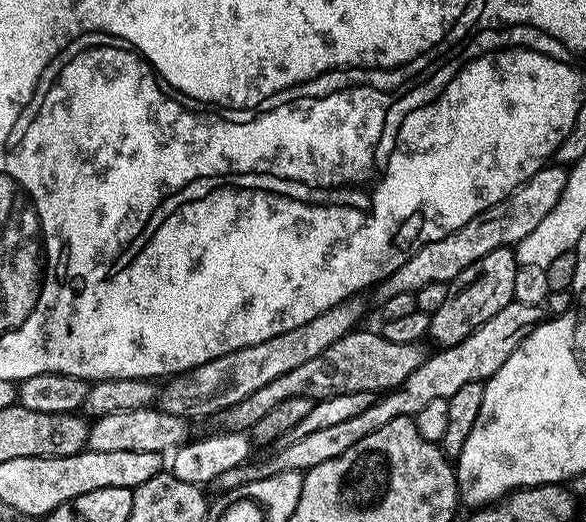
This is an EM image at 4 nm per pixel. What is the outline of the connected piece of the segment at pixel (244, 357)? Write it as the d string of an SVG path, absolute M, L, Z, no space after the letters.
M360 298L343 300L338 306L330 306L318 318L306 322L306 326L297 326L295 330L286 330L286 334L278 334L278 338L266 338L266 342L258 342L254 346L246 346L242 350L234 350L222 358L214 358L202 366L193 368L175 378L159 389L158 407L166 414L174 414L185 418L192 416L215 417L225 412L230 406L242 402L242 398L250 398L254 390L274 382L274 378L282 378L282 374L303 366L309 358L314 358L326 350L326 346L334 346L338 338L353 331L364 314L364 304Z

